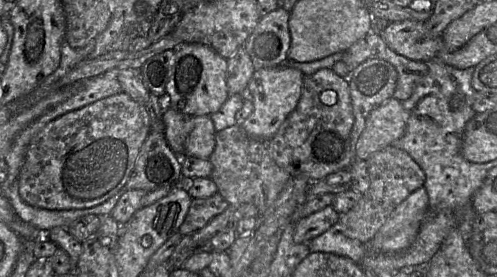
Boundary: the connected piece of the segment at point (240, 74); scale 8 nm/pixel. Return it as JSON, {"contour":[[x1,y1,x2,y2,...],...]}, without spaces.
{"contour":[[244,45,227,59,227,91,229,96,246,95,246,89,255,69]]}

